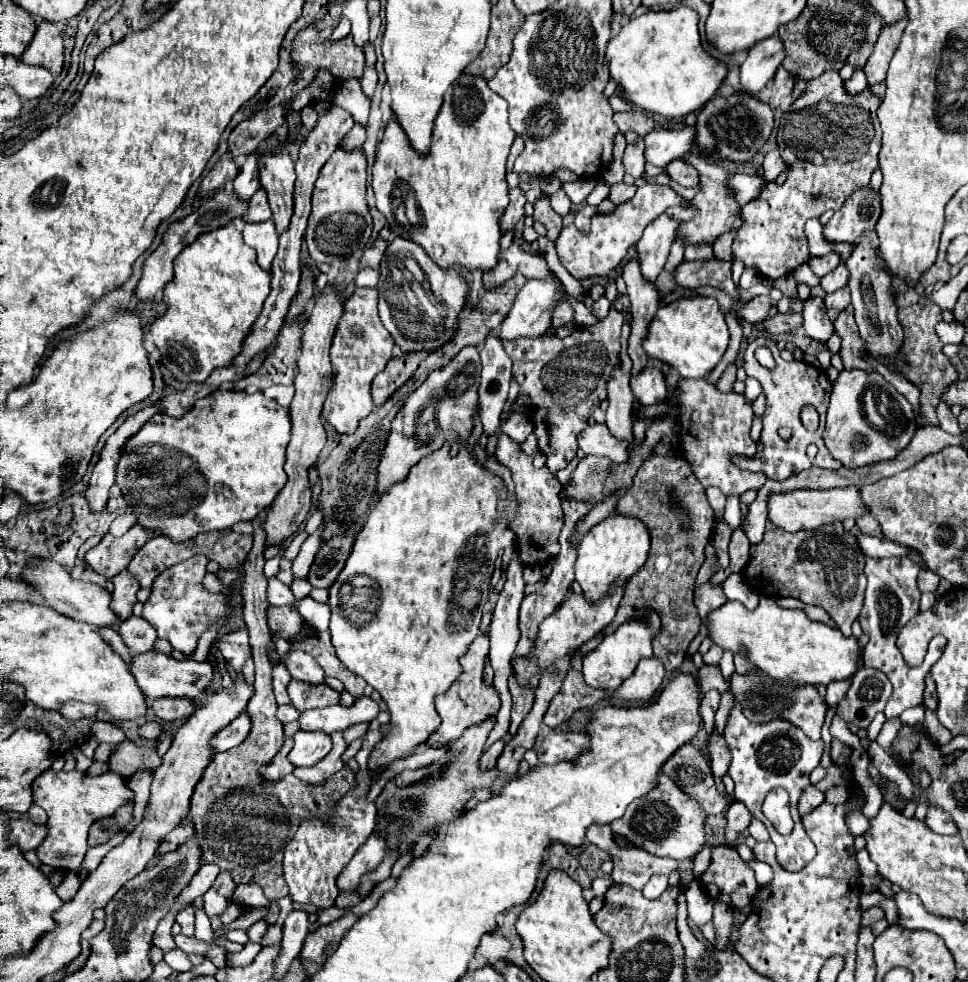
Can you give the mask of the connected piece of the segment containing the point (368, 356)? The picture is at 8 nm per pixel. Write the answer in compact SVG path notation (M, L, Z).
M357 288L345 302L345 314L339 320L339 328L331 346L331 364L333 364L333 388L327 394L323 404L323 418L339 432L353 434L359 426L359 420L371 414L371 382L385 368L393 356L395 340L383 326L377 312L379 294L373 288Z

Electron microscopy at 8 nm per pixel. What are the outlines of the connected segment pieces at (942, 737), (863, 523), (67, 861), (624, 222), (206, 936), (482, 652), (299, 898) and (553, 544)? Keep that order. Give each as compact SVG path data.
M926 710L923 728L925 728L928 735L931 736L931 740L937 742L939 746L945 745L952 739L951 732L940 724L935 710Z
M865 514L865 516L861 516L861 518L857 520L857 526L859 526L859 530L861 530L863 534L877 536L877 538L885 538L885 534L881 532L881 528L879 528L877 520L875 520L871 514Z
M47 770L41 774L33 786L33 800L47 812L47 826L49 834L47 840L37 848L37 856L43 864L53 868L67 868L77 870L85 858L87 850L87 832L91 822L113 816L113 812L123 806L127 800L133 798L133 792L125 786L123 778L115 772L105 772L101 776L85 776L77 770L71 772L55 772Z
M645 184L637 188L631 200L617 206L613 214L595 214L591 218L591 230L587 236L583 236L573 224L563 228L563 232L555 240L559 260L577 280L591 276L605 276L621 260L625 260L629 246L639 240L645 226L673 204L683 204L683 198L675 190L671 190L667 185Z
M195 908L195 938L203 940L203 942L213 940L213 930L211 930L209 918L203 908Z
M477 636L467 654L463 654L459 658L459 664L463 668L461 676L451 684L451 688L445 692L445 694L439 694L435 698L435 708L441 716L441 726L437 728L437 732L423 744L427 748L443 748L447 746L451 740L457 740L463 736L463 732L469 728L469 726L475 726L475 724L481 724L483 720L487 720L489 716L495 716L501 702L499 702L499 694L495 692L495 688L489 688L489 686L483 686L481 682L481 674L483 674L483 660L489 652L489 644L487 644L487 636Z
M383 706L379 716L369 724L367 734L363 738L363 746L357 752L355 760L359 762L359 772L357 772L357 786L353 790L349 790L337 810L335 810L335 820L331 824L325 824L321 820L303 820L299 830L295 832L295 836L289 840L289 844L285 846L285 858L283 858L283 872L285 872L285 880L289 884L289 894L293 898L293 902L299 902L303 906L315 906L319 910L331 908L335 898L339 896L339 890L335 886L337 876L341 874L341 870L349 864L349 860L355 856L355 852L367 842L367 838L371 836L373 828L375 828L375 816L377 816L377 808L373 802L367 800L367 788L371 784L371 776L367 774L367 758L371 754L371 750L375 748L375 744L381 738L381 726L389 724L391 716L389 710Z
M507 434L499 436L495 456L501 464L505 464L511 470L515 490L517 490L517 512L509 528L517 534L519 558L529 566L545 562L547 558L553 558L559 552L557 538L563 528L563 508L561 508L561 498L559 498L561 488L563 488L561 482L551 474L547 466L537 470L533 466L533 456L527 456L521 450L521 444L511 440Z

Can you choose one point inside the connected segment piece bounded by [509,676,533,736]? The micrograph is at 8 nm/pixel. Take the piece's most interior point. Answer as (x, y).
(522, 701)

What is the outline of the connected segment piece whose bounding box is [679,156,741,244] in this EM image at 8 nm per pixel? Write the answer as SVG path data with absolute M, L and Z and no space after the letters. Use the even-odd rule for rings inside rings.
M691 156L687 158L687 162L691 162L697 172L699 172L699 178L701 178L701 196L697 194L691 204L697 204L699 208L699 216L689 220L689 222L683 222L683 228L679 228L679 234L685 236L687 244L697 244L697 242L715 242L715 238L731 228L739 228L741 224L741 206L735 202L735 198L727 192L727 180L729 180L729 174L717 166L717 164L711 164L703 158L697 158L697 156Z

